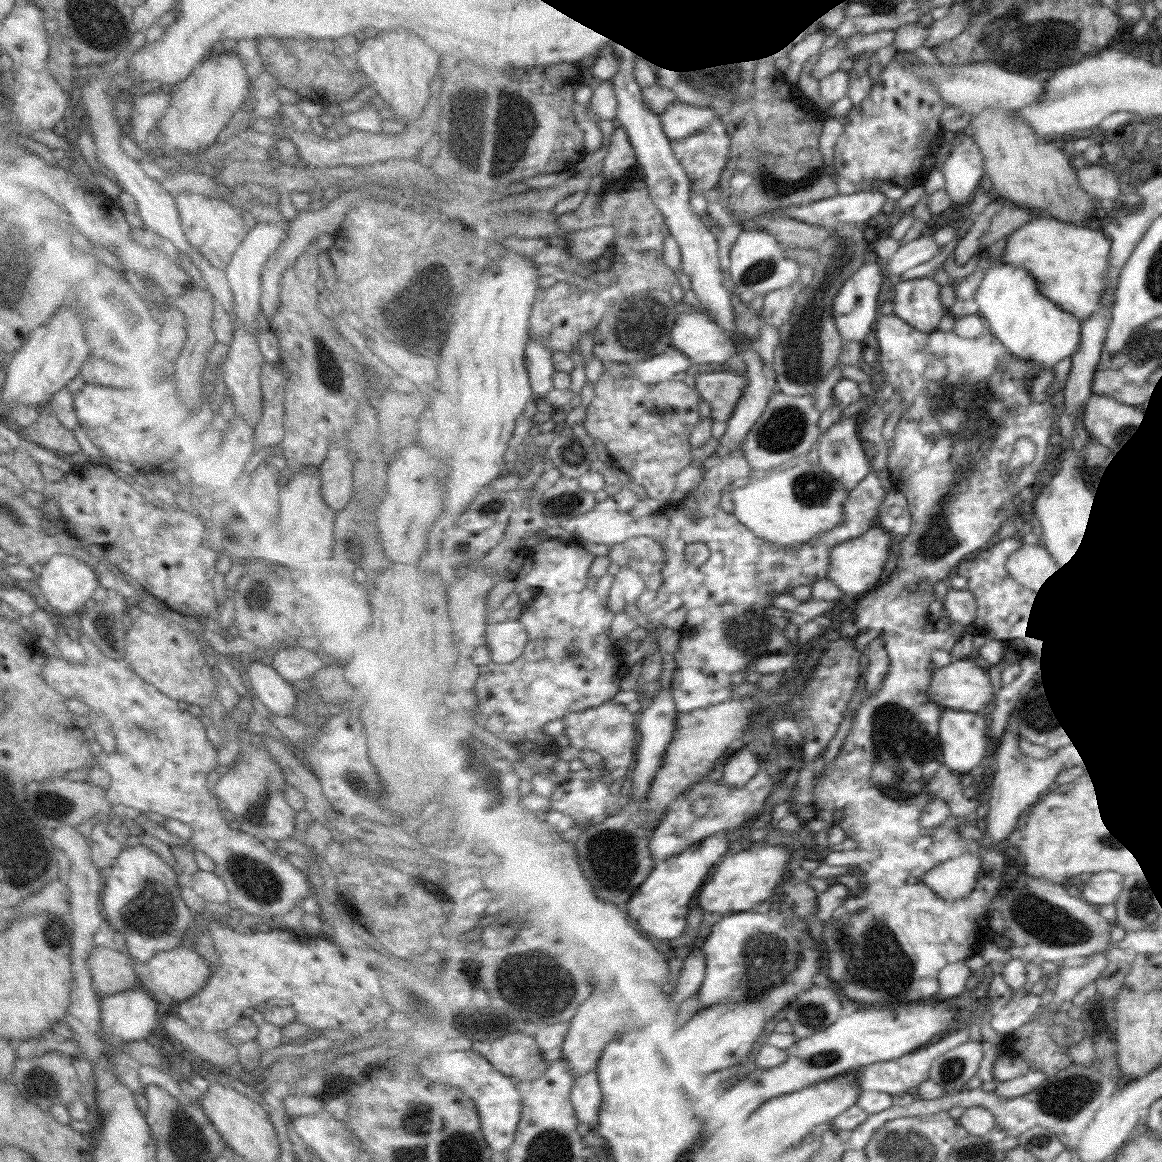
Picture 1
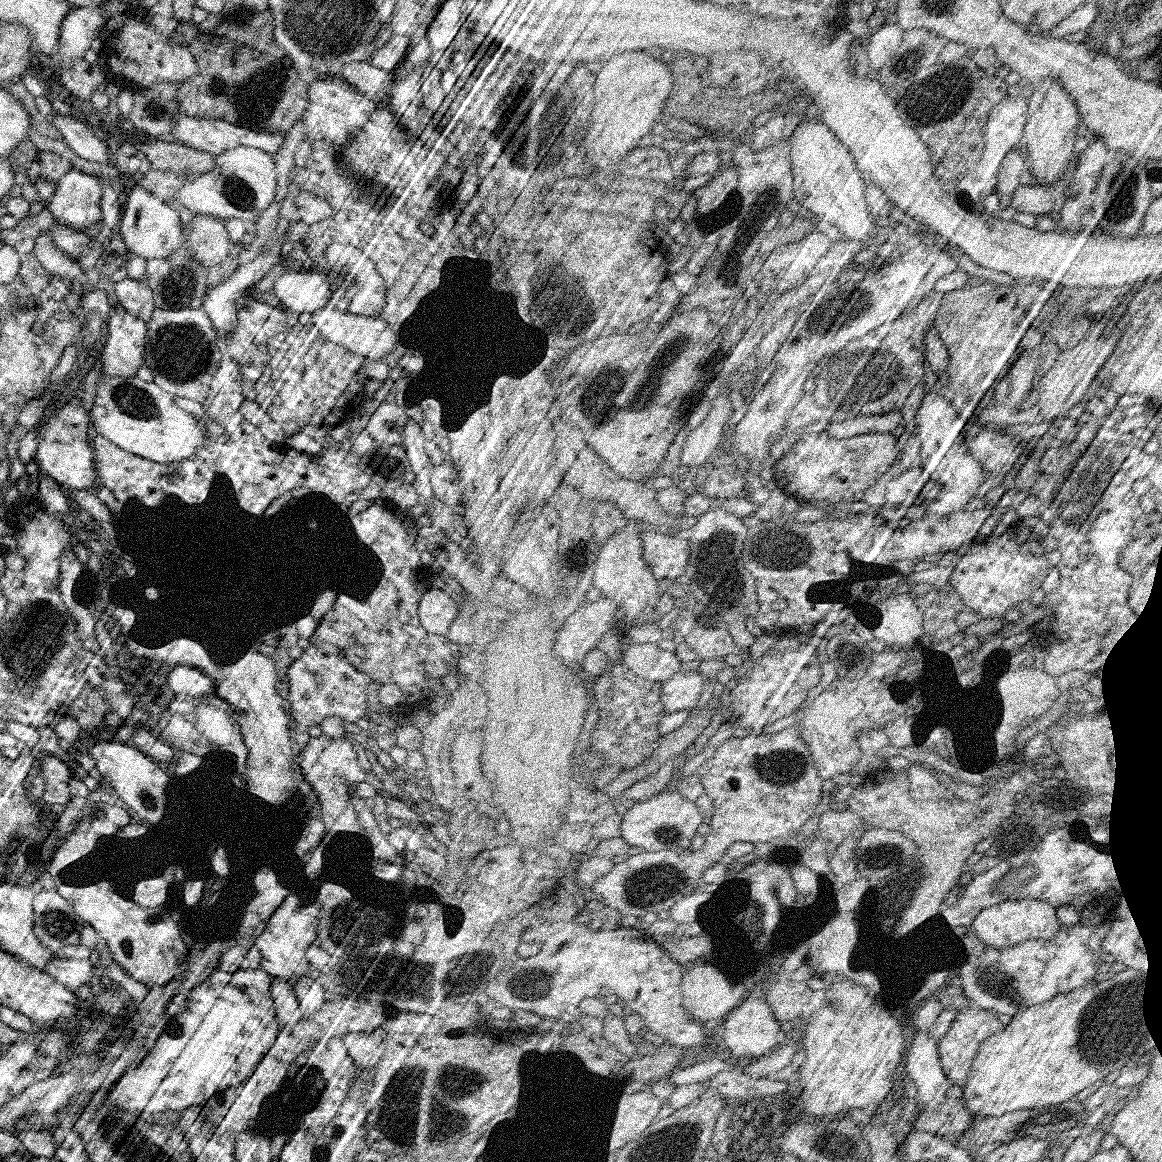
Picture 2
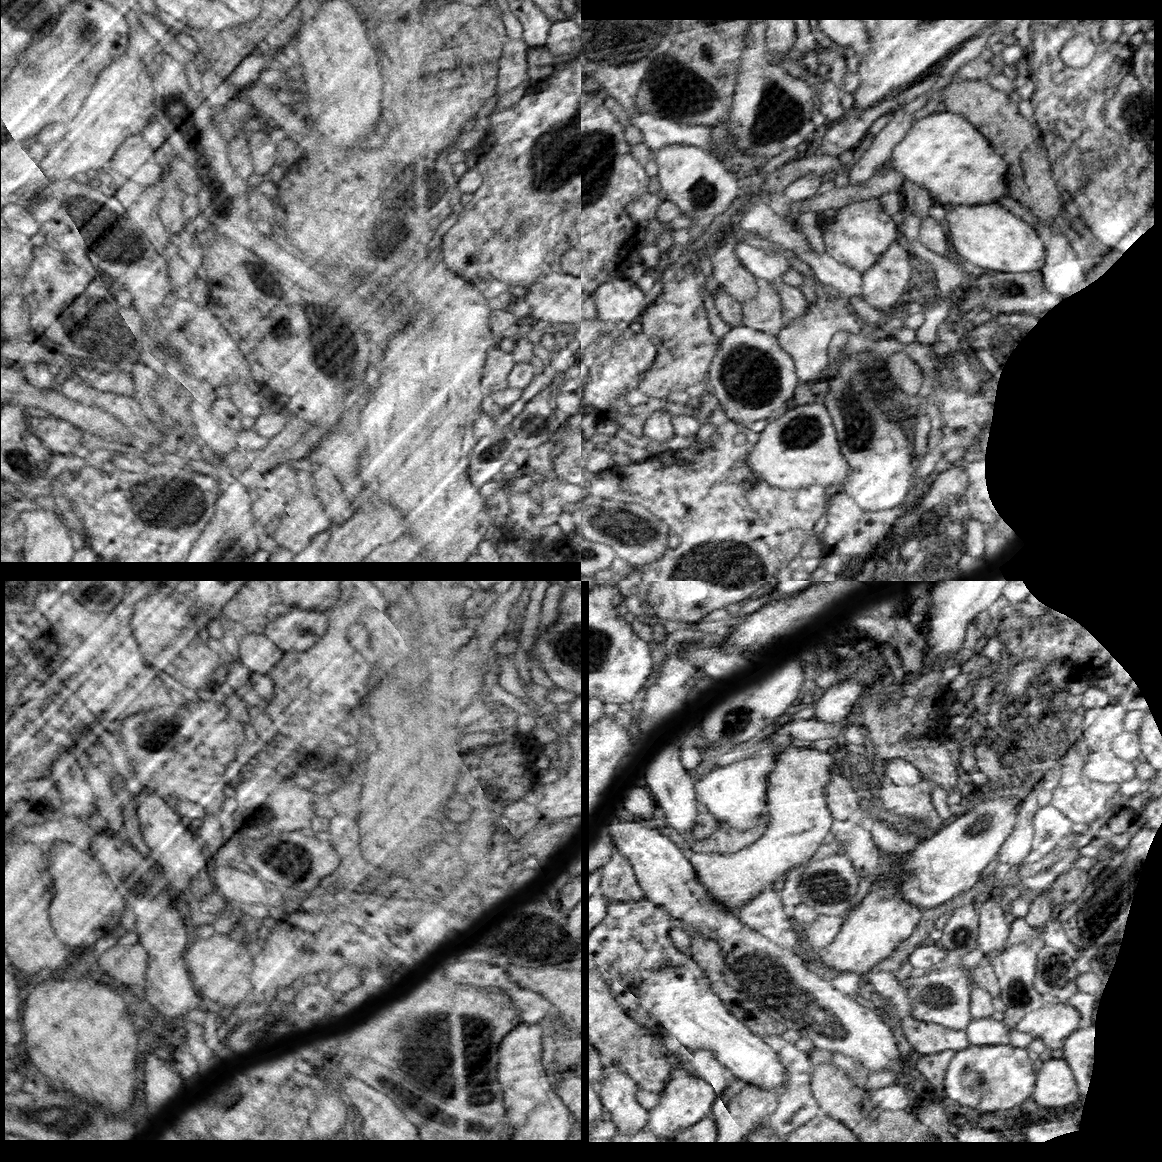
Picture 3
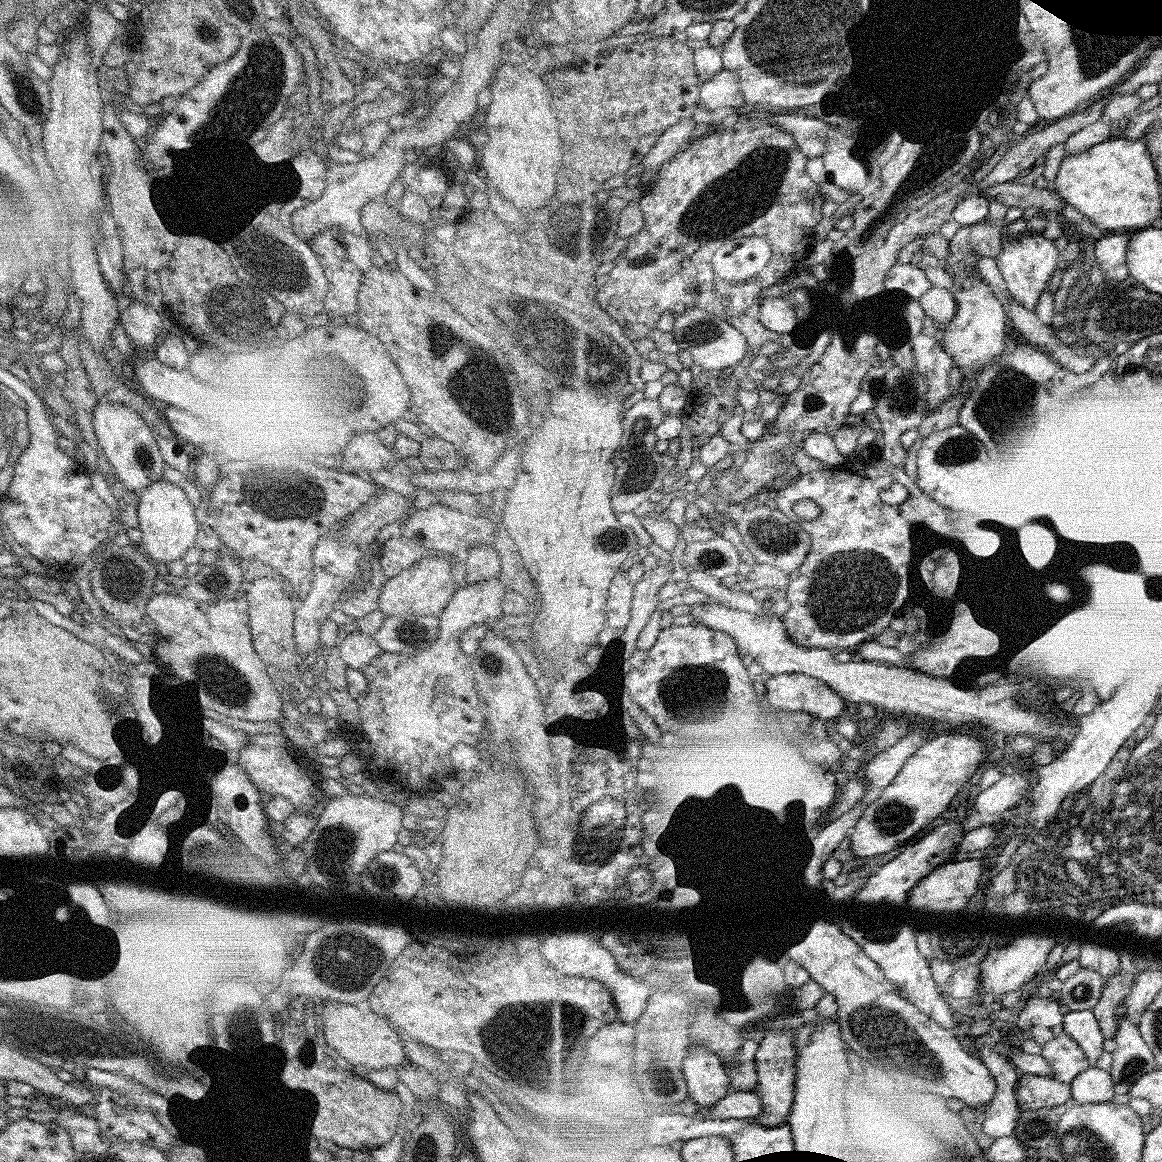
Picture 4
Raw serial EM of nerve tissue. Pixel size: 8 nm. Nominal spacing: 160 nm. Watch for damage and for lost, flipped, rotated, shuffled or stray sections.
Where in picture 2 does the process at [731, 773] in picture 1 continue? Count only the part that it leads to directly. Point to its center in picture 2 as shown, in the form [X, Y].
[183, 680]

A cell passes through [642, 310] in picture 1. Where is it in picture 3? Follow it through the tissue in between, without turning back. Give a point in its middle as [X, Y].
[582, 305]

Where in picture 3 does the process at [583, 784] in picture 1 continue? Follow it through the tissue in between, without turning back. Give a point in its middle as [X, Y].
[598, 748]

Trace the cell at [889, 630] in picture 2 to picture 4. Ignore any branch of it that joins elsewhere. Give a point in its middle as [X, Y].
[169, 526]

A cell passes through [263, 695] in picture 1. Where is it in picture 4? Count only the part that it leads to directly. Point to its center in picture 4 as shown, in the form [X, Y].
[357, 651]

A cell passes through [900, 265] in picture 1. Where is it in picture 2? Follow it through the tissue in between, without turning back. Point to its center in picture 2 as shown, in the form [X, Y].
[73, 129]

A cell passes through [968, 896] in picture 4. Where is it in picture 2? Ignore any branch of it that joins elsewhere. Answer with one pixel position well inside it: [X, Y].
[147, 946]

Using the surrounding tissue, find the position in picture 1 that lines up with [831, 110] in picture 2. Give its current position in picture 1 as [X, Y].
[201, 59]

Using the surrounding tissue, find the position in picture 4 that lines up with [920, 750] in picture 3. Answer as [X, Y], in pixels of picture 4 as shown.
[1056, 868]

